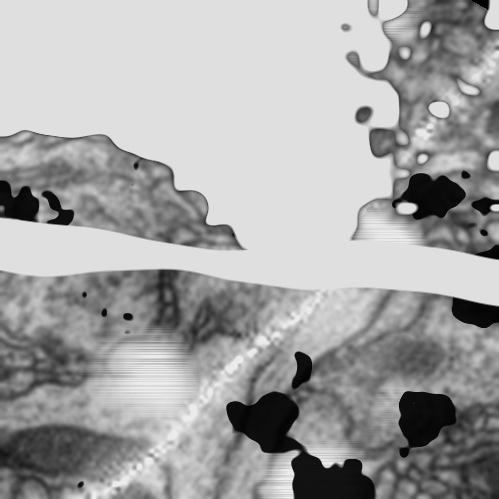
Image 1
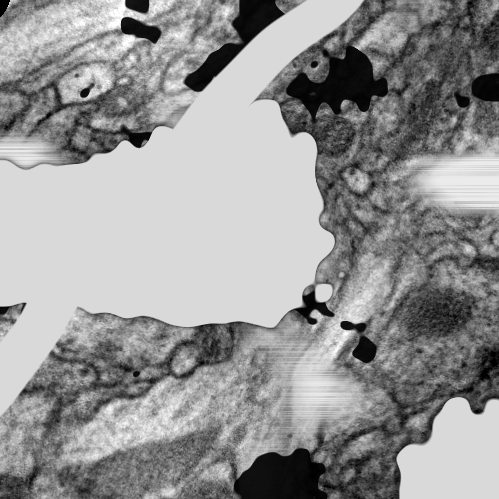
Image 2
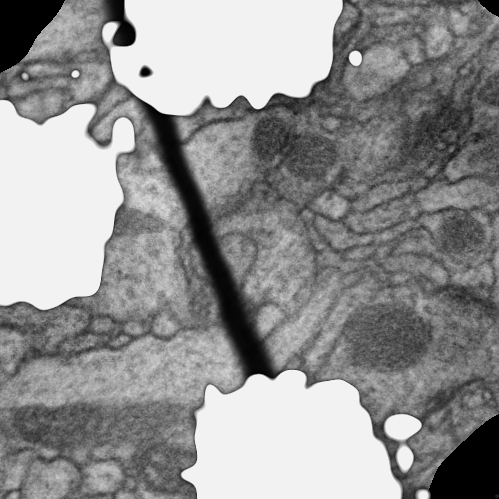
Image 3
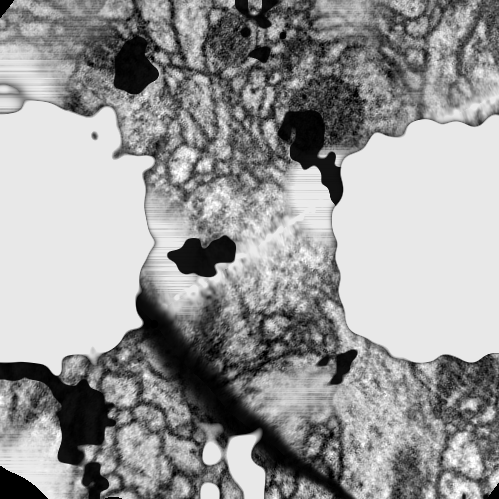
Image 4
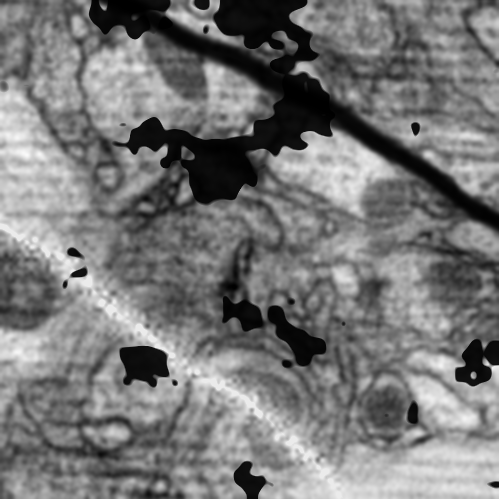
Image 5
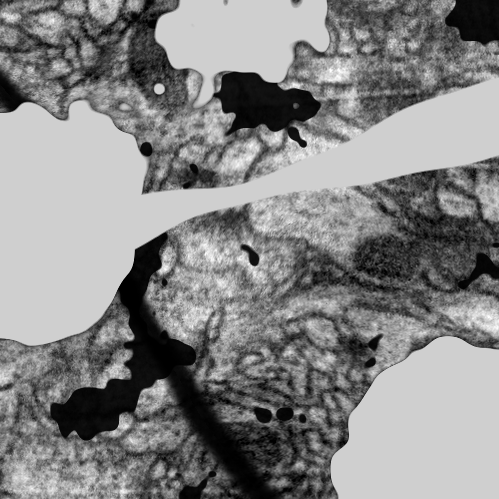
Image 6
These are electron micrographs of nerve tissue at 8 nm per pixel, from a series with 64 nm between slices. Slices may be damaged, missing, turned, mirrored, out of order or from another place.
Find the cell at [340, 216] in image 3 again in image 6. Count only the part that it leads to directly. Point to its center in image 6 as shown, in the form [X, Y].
[318, 329]

